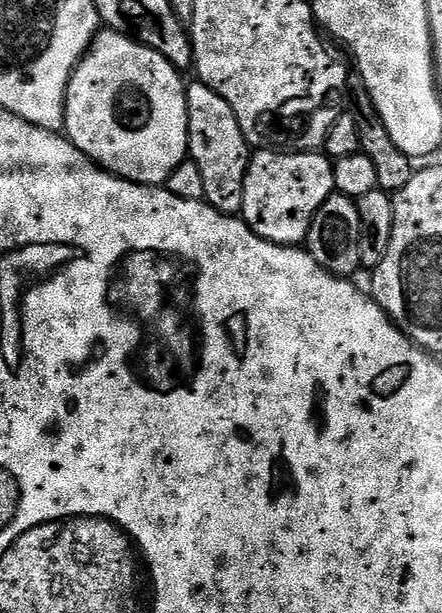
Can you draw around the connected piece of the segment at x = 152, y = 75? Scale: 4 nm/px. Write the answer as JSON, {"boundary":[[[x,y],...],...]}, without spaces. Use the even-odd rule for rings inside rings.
{"boundary":[[[112,30],[98,31],[89,44],[89,49],[82,56],[77,64],[76,70],[71,74],[69,85],[65,91],[65,126],[64,135],[74,144],[79,151],[95,164],[101,165],[106,172],[120,176],[123,180],[130,180],[136,184],[152,184],[154,186],[164,186],[167,178],[171,178],[171,173],[175,166],[179,166],[189,155],[189,119],[187,118],[187,98],[185,97],[186,81],[181,81],[182,73],[173,67],[163,54],[148,48],[146,44],[140,44],[137,40],[132,40],[129,36],[124,36],[122,32]]]}

